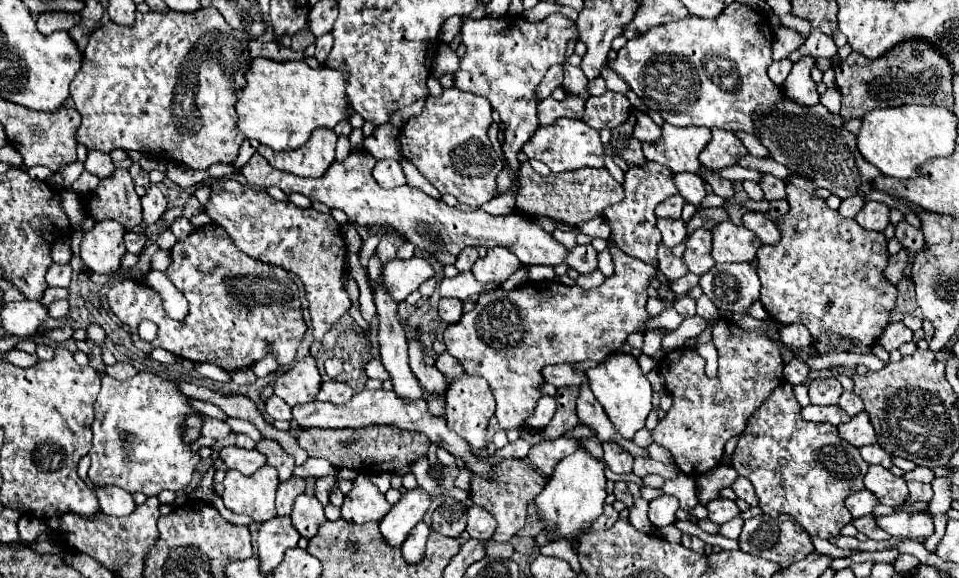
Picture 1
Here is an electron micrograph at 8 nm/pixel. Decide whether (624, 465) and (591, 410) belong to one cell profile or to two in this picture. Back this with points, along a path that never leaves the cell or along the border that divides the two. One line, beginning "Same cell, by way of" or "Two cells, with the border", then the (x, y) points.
Two cells, with the border (602, 442), (615, 441), (616, 443), (622, 445), (624, 449), (627, 449), (627, 452), (630, 452), (633, 456)

